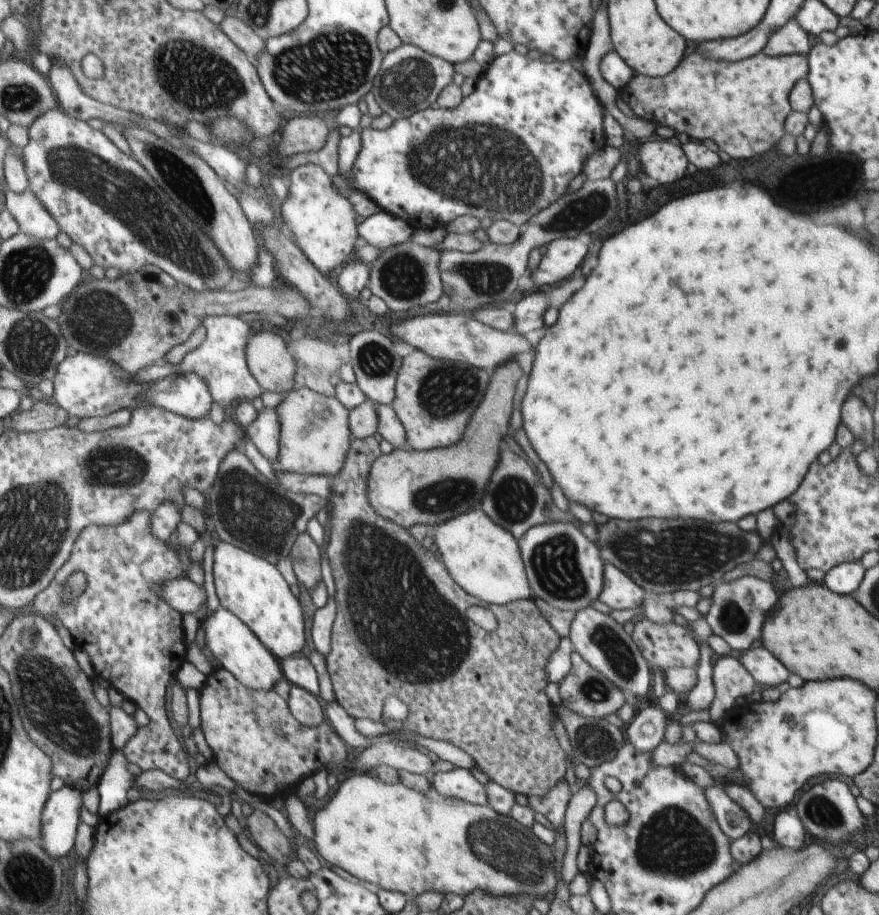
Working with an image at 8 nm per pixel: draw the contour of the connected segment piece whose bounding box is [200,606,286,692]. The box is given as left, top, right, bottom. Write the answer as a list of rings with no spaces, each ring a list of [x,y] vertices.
[[[219,606],[206,620],[202,619],[200,631],[200,637],[205,638],[211,652],[221,660],[224,667],[240,679],[246,688],[256,692],[275,690],[276,683],[286,677],[282,662],[267,646],[264,646],[264,642],[256,636],[252,627],[228,608]]]

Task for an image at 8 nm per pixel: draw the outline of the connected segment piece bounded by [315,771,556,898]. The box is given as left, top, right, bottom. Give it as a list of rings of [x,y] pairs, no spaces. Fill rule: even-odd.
[[[356,771],[340,786],[336,798],[315,814],[315,844],[333,865],[368,884],[400,892],[408,898],[425,892],[465,897],[475,890],[484,890],[492,898],[518,894],[536,898],[540,892],[548,894],[554,890],[556,876],[550,866],[538,882],[524,884],[486,864],[476,852],[470,854],[470,828],[478,822],[500,818],[490,805],[448,798],[432,785],[426,792],[416,792],[402,784],[386,784],[370,774]]]

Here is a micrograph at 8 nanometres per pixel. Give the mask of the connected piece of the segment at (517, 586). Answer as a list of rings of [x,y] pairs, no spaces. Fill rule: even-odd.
[[[481,509],[471,510],[460,514],[448,522],[429,528],[429,535],[433,537],[447,570],[459,585],[478,600],[488,604],[504,605],[516,601],[526,601],[535,598],[531,582],[527,578],[527,568],[523,562],[522,550],[515,535],[506,527],[500,526]]]

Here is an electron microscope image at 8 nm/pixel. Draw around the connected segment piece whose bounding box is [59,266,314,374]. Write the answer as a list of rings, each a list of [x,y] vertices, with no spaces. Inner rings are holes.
[[[147,266],[146,269],[132,274],[120,276],[114,282],[100,279],[93,282],[82,283],[63,303],[63,313],[59,318],[62,330],[70,342],[72,351],[86,352],[86,354],[104,354],[106,358],[112,358],[114,362],[120,362],[124,370],[130,374],[137,374],[146,366],[162,363],[166,354],[172,352],[172,348],[184,344],[190,340],[194,332],[198,332],[198,326],[206,324],[208,316],[244,316],[244,314],[260,314],[269,317],[273,314],[282,314],[286,317],[308,317],[314,314],[314,306],[306,296],[298,290],[298,287],[280,279],[272,286],[260,288],[256,284],[246,286],[242,290],[206,290],[198,292],[190,286],[178,282],[174,276],[168,274],[158,266]]]

